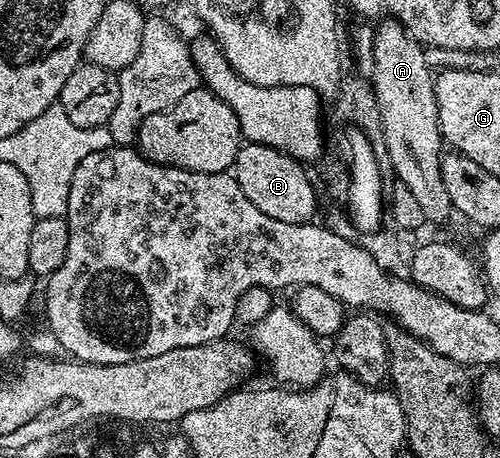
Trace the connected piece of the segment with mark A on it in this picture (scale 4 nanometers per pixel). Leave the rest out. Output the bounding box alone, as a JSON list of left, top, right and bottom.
[369,20,453,222]

